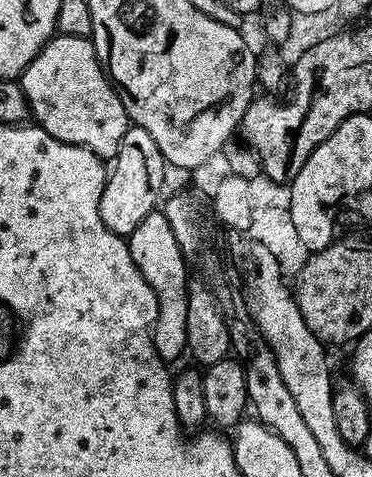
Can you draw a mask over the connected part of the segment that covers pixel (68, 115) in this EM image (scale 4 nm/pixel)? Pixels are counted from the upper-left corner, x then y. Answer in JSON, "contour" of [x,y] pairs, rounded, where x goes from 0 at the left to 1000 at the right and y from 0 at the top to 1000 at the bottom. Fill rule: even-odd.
{"contour":[[[159,71],[142,75],[140,82],[132,84],[126,96],[86,124],[81,138],[70,138],[65,153],[48,161],[48,174],[59,191],[70,197],[83,241],[91,245],[91,252],[97,243],[94,258],[105,262],[105,266],[124,270],[145,289],[156,289],[167,298],[177,298],[180,302],[207,302],[223,310],[237,310],[245,319],[263,323],[274,331],[309,329],[312,317],[328,306],[328,289],[349,264],[349,254],[339,239],[339,231],[328,222],[328,214],[317,205],[309,184],[301,182],[298,168],[290,166],[280,149],[277,134],[272,134],[263,119],[258,119],[258,107],[253,105],[245,82],[210,80],[207,75],[164,75]]]}

